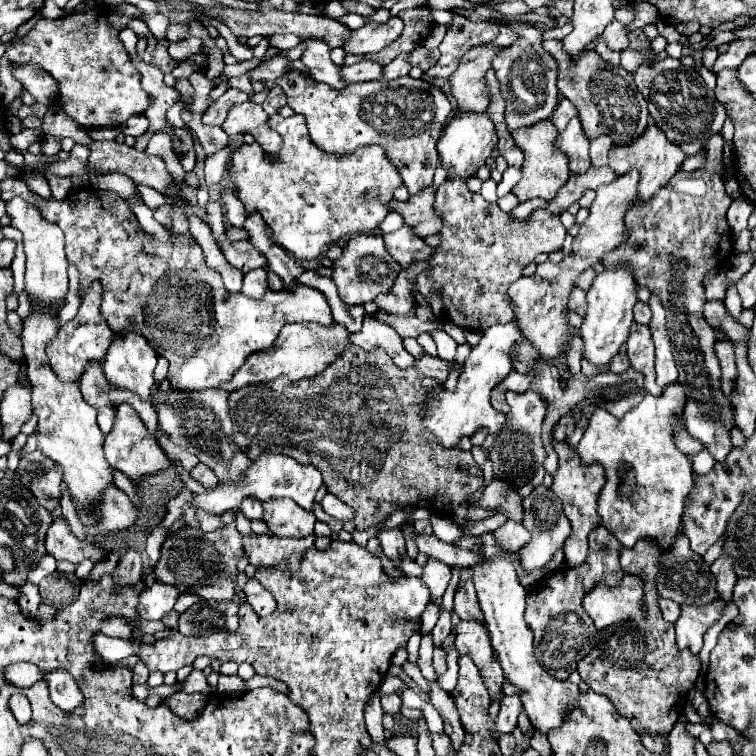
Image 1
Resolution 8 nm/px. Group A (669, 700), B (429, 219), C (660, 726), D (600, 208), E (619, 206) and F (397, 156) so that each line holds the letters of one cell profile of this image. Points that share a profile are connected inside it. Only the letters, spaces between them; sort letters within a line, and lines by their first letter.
A C
B
D E
F

